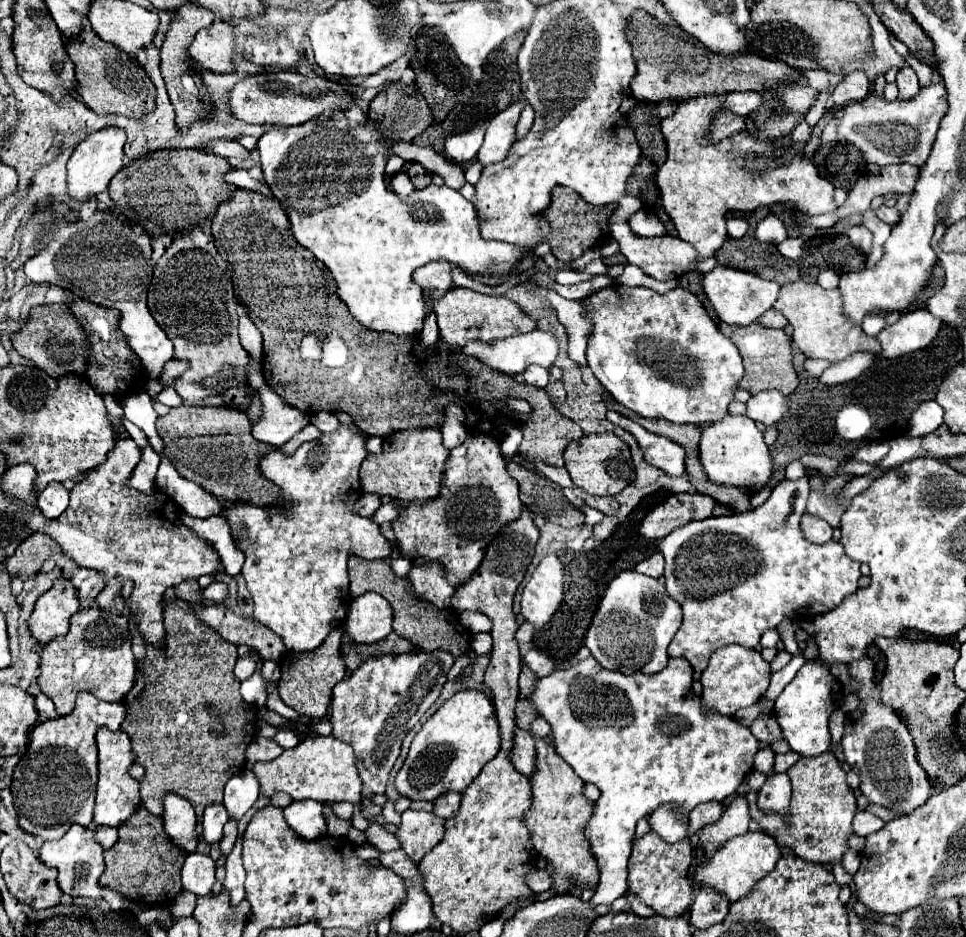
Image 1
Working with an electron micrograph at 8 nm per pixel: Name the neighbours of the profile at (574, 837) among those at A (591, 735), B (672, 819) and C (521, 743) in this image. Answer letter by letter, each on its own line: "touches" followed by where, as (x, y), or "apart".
A: touches (590, 848)
B: apart
C: touches (535, 758)

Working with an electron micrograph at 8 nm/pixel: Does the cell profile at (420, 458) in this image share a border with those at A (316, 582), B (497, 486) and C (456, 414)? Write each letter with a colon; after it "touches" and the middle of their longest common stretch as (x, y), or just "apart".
A: touches (359, 474)
B: touches (440, 488)
C: touches (442, 440)

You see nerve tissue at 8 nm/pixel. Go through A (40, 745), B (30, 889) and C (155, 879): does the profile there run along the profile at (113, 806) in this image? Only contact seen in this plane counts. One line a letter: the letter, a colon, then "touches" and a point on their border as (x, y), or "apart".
A: touches (97, 765)
B: apart
C: touches (129, 816)

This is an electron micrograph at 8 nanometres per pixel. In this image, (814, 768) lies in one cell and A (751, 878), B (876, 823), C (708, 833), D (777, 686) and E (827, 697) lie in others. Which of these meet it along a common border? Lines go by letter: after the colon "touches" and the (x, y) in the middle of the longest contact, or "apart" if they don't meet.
A: touches (772, 837)
B: touches (852, 820)
C: touches (748, 806)
D: apart
E: touches (815, 755)

